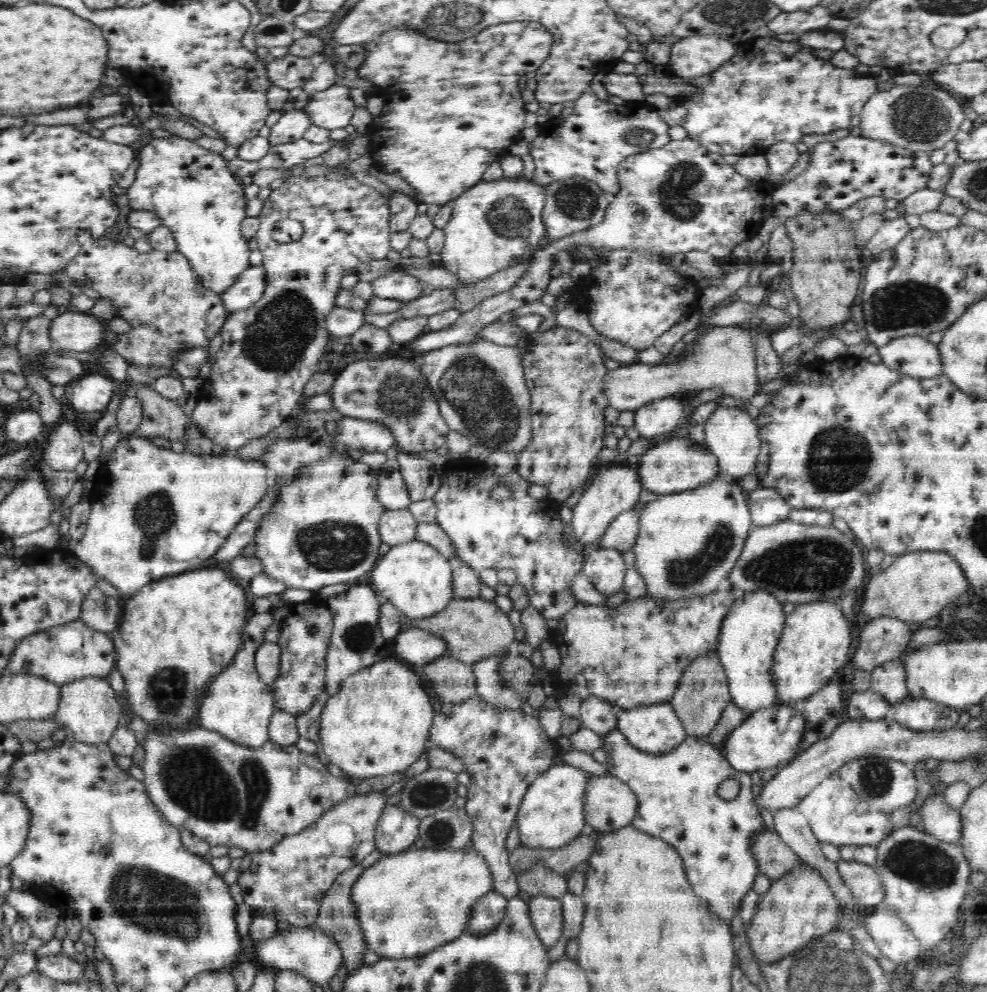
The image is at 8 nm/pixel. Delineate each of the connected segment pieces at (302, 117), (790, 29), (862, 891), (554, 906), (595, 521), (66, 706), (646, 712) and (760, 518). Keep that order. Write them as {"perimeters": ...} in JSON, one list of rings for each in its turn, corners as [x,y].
{"perimeters":[[[[302,109],[281,112],[280,119],[270,128],[268,140],[272,145],[300,140],[304,132],[312,125],[310,117]]],[[[822,4],[808,10],[796,10],[796,12],[782,10],[772,22],[768,22],[766,31],[775,36],[827,31],[832,17],[830,11]]],[[[840,859],[837,862],[837,869],[855,896],[859,906],[878,907],[884,900],[884,887],[879,879],[875,866],[862,862],[848,862]]],[[[534,896],[527,903],[534,930],[541,943],[549,949],[564,932],[561,899]]],[[[626,461],[616,467],[598,472],[579,498],[579,502],[574,508],[574,514],[568,522],[572,527],[574,539],[585,544],[588,548],[593,547],[618,515],[630,511],[638,503],[640,494],[642,494],[640,473],[629,468]]],[[[88,677],[61,685],[59,708],[52,720],[59,724],[68,739],[90,745],[108,743],[119,728],[123,714],[116,696],[105,678]]],[[[668,701],[619,710],[617,718],[617,730],[624,734],[628,743],[648,754],[672,752],[687,738],[686,729]]],[[[758,486],[748,496],[752,526],[770,526],[788,518],[792,509],[774,488]]]]}

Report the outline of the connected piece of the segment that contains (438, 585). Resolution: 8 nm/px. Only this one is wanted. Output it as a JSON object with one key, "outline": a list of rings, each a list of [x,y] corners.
{"outline":[[[414,538],[391,547],[382,555],[370,574],[370,585],[381,603],[390,602],[411,619],[428,618],[443,611],[453,598],[453,572],[455,563],[437,548]]]}

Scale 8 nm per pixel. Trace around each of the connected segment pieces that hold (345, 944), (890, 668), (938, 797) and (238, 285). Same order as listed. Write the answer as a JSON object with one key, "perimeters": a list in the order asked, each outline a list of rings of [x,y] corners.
{"perimeters":[[[[360,864],[352,866],[339,874],[333,885],[328,889],[324,895],[319,906],[319,914],[314,924],[314,927],[321,930],[326,936],[329,936],[342,951],[343,968],[346,974],[357,971],[363,963],[362,955],[368,949],[364,940],[363,932],[356,915],[356,907],[352,900],[352,887],[362,874],[364,868]]],[[[901,658],[876,666],[870,672],[869,690],[880,695],[888,704],[896,705],[909,698],[905,683],[905,670]]],[[[943,792],[929,794],[924,804],[918,808],[923,826],[922,830],[948,843],[959,843],[961,836],[961,816],[959,810],[944,801]]],[[[250,266],[236,279],[236,283],[221,295],[222,305],[229,314],[251,308],[262,296],[267,284],[267,273],[264,266]]]]}

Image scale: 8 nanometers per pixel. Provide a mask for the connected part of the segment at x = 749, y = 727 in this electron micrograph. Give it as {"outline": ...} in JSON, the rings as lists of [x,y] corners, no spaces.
{"outline":[[[794,704],[791,706],[774,705],[771,708],[757,711],[740,724],[739,728],[734,728],[731,734],[727,737],[723,752],[724,758],[736,771],[744,773],[754,773],[764,771],[765,769],[772,769],[774,771],[784,768],[785,765],[791,764],[801,753],[801,743],[805,736],[805,719],[804,719],[803,704]]]}

